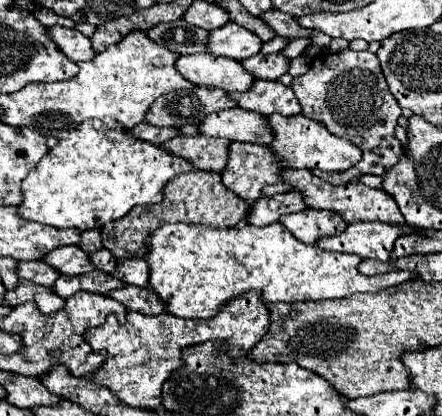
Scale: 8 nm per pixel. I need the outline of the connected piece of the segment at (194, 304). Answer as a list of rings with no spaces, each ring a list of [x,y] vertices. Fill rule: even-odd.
[[[166,223],[152,233],[148,241],[150,249],[146,261],[150,265],[150,287],[168,303],[168,313],[186,319],[210,319],[220,313],[220,307],[252,289],[262,291],[262,299],[268,303],[278,301],[318,301],[334,297],[350,297],[354,293],[378,293],[388,287],[396,287],[406,281],[418,279],[410,271],[392,271],[386,275],[364,277],[358,273],[362,257],[352,253],[324,251],[318,245],[306,245],[288,233],[282,223],[272,223],[266,227],[256,227],[250,223],[236,227],[210,227],[194,223]]]

